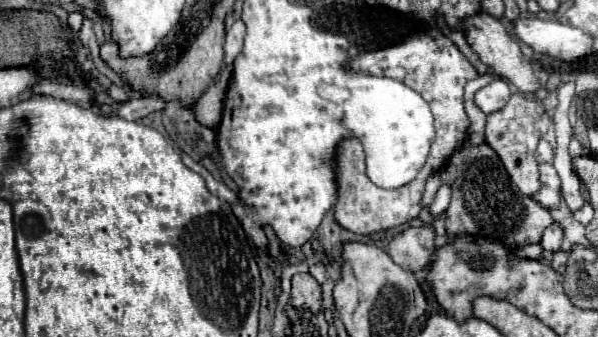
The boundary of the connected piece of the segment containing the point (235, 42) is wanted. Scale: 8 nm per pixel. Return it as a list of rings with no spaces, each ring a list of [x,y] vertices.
[[[235,21],[225,37],[225,65],[231,65],[235,57],[241,53],[243,35],[245,35],[245,25],[241,21]]]

